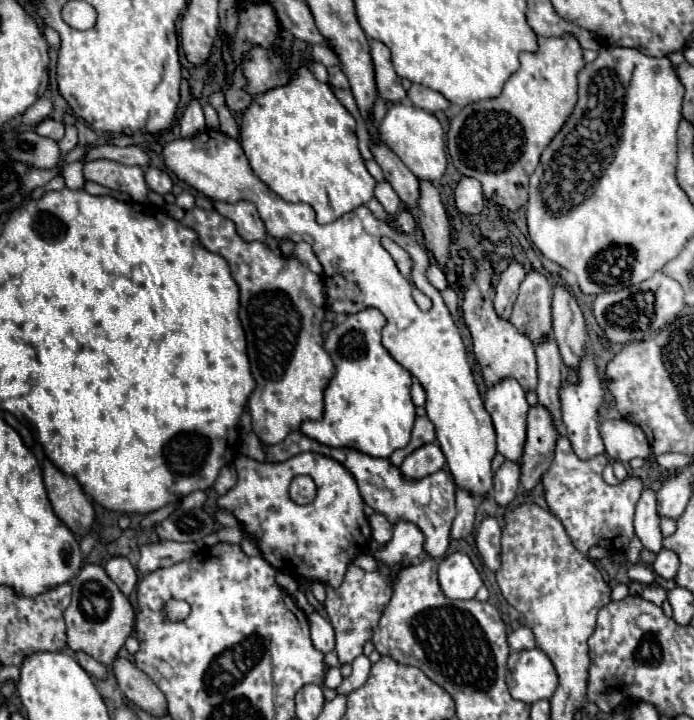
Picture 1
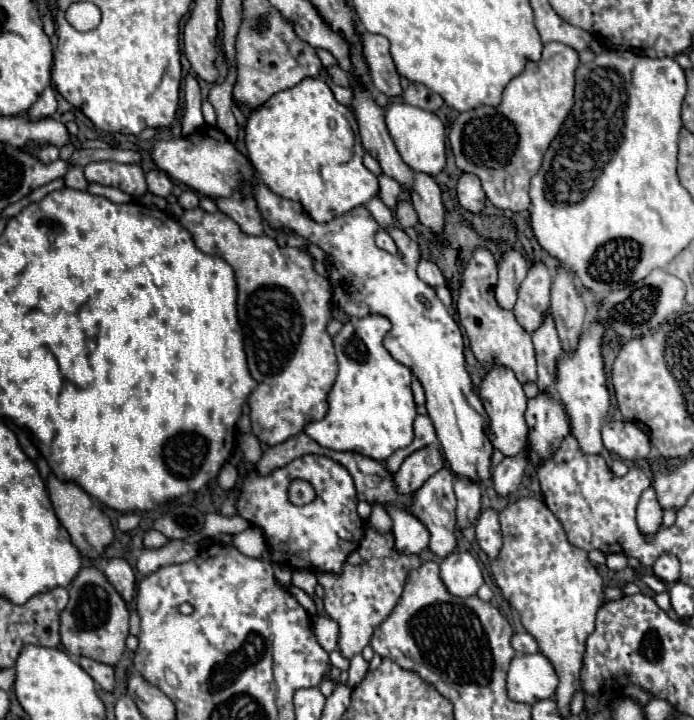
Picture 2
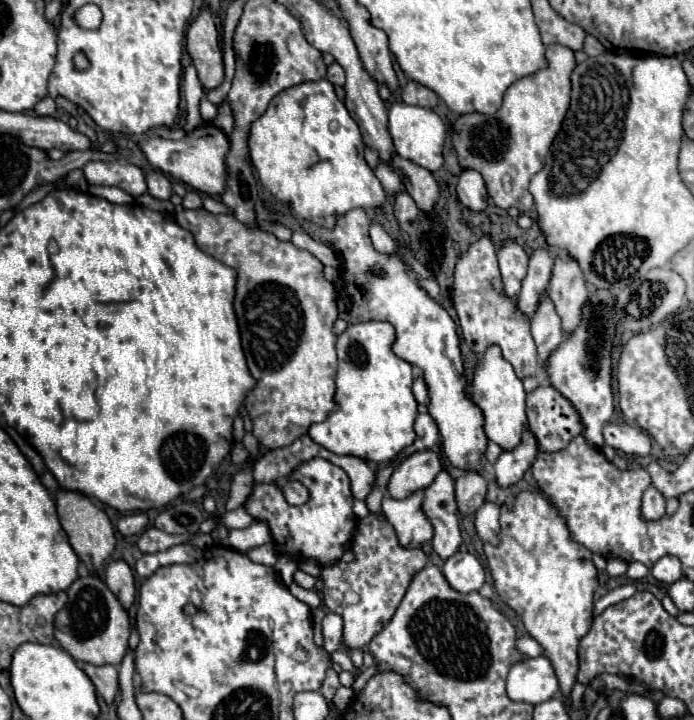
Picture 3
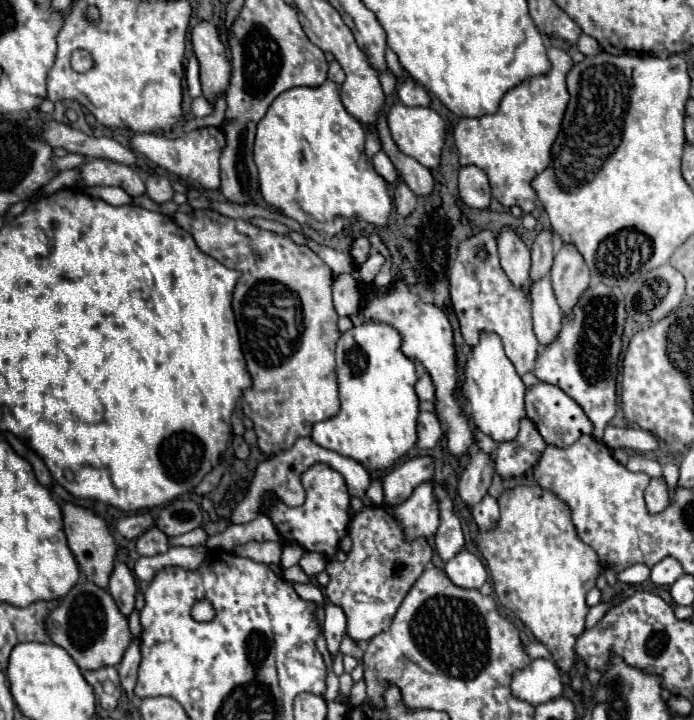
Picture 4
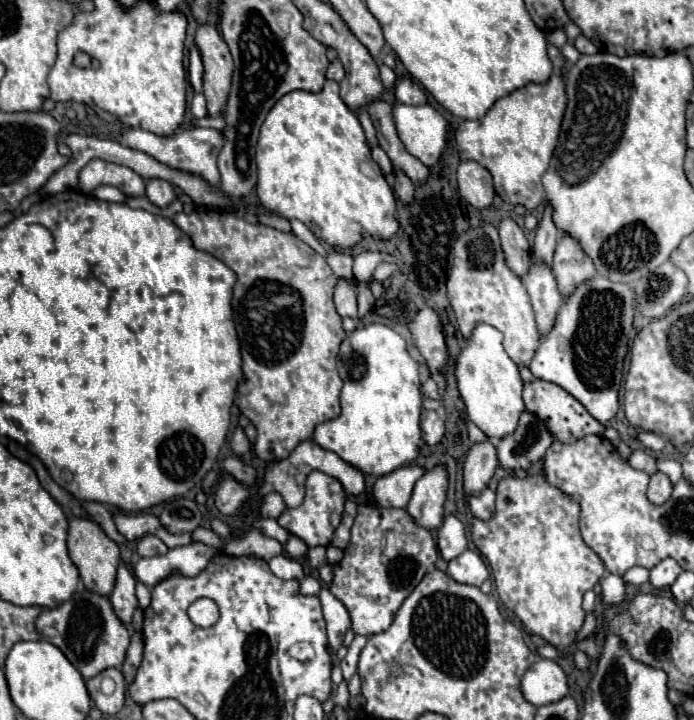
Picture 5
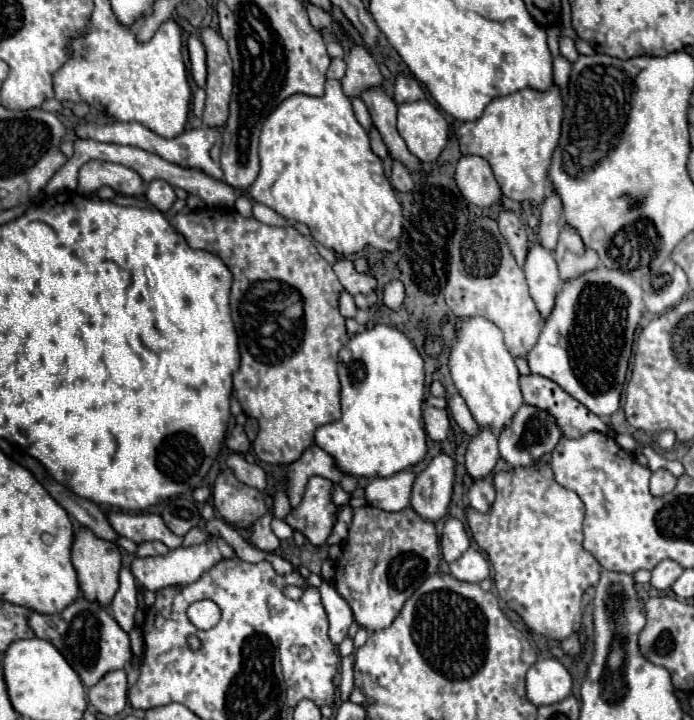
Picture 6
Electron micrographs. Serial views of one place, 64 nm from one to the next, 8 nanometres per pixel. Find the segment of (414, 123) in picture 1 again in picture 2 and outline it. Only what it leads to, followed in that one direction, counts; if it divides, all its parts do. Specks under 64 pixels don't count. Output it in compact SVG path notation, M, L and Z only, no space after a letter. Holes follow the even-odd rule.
M392 102L386 108L386 124L388 124L388 132L396 144L398 154L414 172L424 172L428 176L436 176L444 170L446 134L444 134L444 124L440 122L440 118L434 112L426 112L422 108L410 106L406 102Z

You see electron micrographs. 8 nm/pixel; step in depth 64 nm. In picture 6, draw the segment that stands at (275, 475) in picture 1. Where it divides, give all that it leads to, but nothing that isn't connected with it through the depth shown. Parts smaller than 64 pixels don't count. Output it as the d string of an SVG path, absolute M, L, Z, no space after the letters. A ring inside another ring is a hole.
M312 476L300 506L284 518L294 530L302 532L312 546L322 546L336 524L340 508L332 502L332 486L330 480Z

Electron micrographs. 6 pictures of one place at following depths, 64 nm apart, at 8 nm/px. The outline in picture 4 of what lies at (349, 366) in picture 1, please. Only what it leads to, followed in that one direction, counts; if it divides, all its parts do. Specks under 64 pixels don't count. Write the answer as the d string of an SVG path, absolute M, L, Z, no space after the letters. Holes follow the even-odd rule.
M364 322L344 332L336 344L336 374L340 390L340 412L312 428L312 440L322 448L354 458L368 470L388 470L416 444L418 396L414 392L414 362L400 352L400 334L382 322Z

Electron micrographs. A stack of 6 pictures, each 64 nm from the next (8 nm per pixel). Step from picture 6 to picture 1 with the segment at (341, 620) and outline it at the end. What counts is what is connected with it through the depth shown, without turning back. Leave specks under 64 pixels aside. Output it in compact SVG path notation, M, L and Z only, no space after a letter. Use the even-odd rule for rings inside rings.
M312 612L308 616L308 624L310 624L310 636L312 636L312 644L316 650L320 652L332 652L334 650L334 628L332 624L322 618L318 612Z

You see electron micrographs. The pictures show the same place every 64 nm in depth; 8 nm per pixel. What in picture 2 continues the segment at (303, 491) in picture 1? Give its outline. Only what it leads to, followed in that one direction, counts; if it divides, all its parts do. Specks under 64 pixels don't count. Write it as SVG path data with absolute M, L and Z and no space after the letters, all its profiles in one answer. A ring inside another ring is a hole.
M295 479L290 484L288 496L292 504L300 506L310 503L314 500L316 494L310 483L301 479Z

